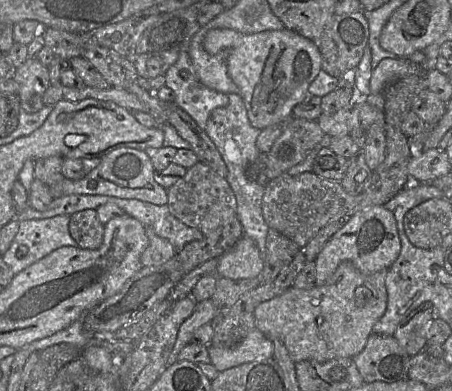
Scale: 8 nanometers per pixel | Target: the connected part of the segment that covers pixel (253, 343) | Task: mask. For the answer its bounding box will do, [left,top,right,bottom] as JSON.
[208,328,273,371]

